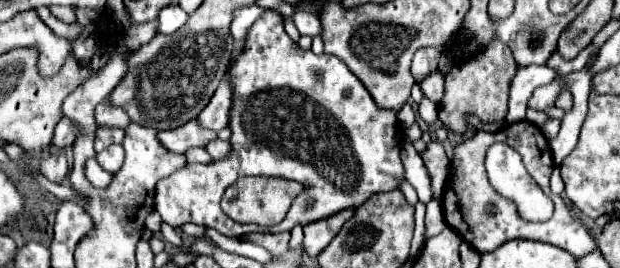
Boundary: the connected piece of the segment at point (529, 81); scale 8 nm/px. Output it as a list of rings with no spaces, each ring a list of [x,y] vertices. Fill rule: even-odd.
[[[529,65],[529,67],[517,67],[515,77],[511,79],[509,89],[508,113],[505,120],[509,123],[517,123],[525,119],[527,101],[533,95],[533,91],[541,85],[551,83],[557,77],[557,73],[545,65]]]

